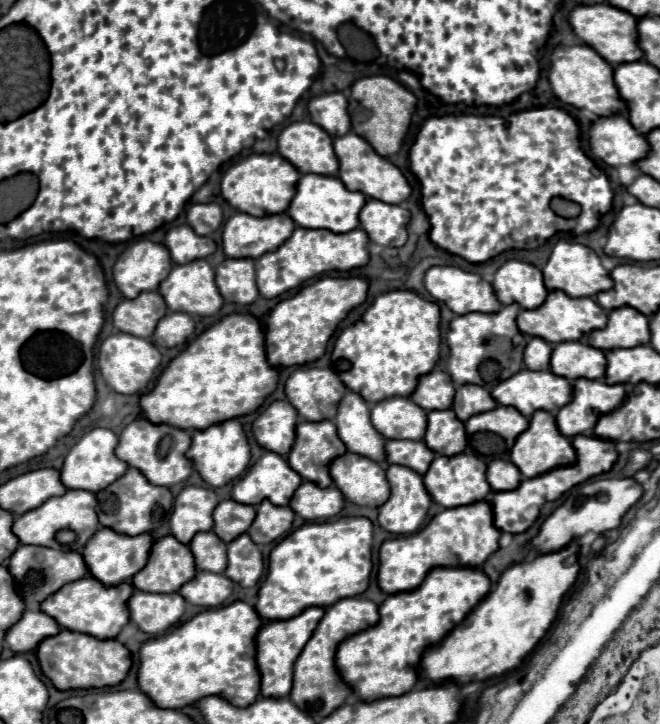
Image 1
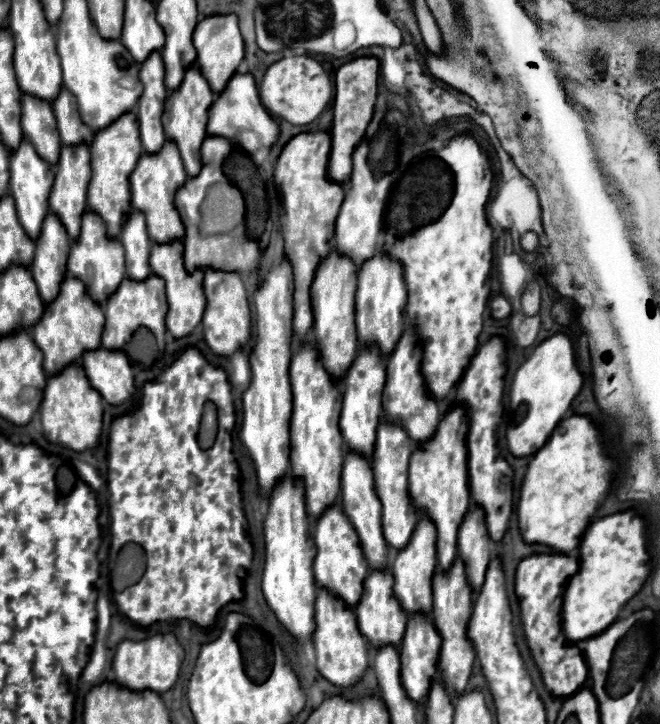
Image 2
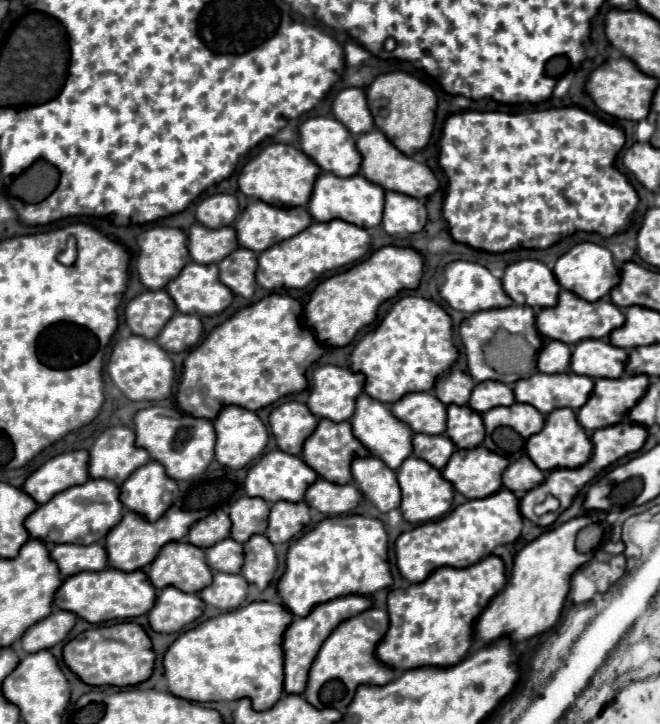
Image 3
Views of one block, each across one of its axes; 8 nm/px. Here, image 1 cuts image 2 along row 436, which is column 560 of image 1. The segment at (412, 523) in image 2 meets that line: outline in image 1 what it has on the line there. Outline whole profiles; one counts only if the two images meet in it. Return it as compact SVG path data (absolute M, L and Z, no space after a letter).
M520 370L516 372L516 376L500 382L494 390L492 390L492 396L498 404L502 406L514 406L516 410L520 410L526 418L530 418L536 410L556 410L556 408L562 408L566 406L570 400L572 400L572 382L568 378L562 378L562 376L556 376L552 370L540 370L540 372L534 372L534 370Z

